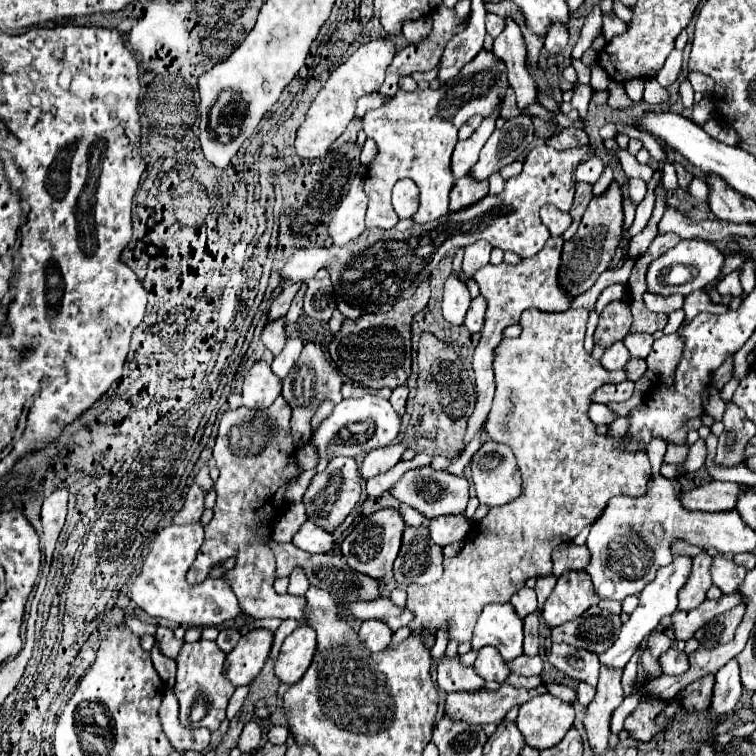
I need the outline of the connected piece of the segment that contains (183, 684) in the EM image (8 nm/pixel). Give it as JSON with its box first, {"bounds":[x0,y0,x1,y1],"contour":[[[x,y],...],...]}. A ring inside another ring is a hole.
{"bounds":[174,639,234,731],"contour":[[[200,639],[196,643],[186,643],[182,647],[182,651],[176,659],[178,673],[176,673],[176,685],[174,687],[176,687],[176,697],[180,701],[180,723],[184,727],[196,727],[190,713],[198,701],[202,701],[202,707],[206,709],[202,723],[206,723],[206,719],[210,719],[206,723],[206,727],[214,727],[214,731],[216,731],[220,727],[220,723],[226,719],[226,705],[234,693],[234,687],[228,685],[228,679],[224,679],[224,675],[222,675],[224,659],[226,659],[226,653],[214,641]]]}

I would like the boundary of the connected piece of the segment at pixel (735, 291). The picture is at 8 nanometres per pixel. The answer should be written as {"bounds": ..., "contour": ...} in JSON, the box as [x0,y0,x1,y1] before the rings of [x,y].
{"bounds":[716,265,744,297],"contour":[[[740,265],[736,271],[728,273],[728,275],[716,285],[716,291],[718,291],[720,295],[734,295],[734,297],[740,297],[740,295],[742,295],[742,285],[740,285],[742,269],[744,269],[744,265]]]}

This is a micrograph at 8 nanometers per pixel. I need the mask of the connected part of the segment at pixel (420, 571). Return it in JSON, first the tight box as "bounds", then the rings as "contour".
{"bounds":[394,527,442,587],"contour":[[[406,527],[402,549],[394,563],[394,577],[400,587],[436,583],[442,575],[442,559],[442,549],[432,543],[428,527]]]}

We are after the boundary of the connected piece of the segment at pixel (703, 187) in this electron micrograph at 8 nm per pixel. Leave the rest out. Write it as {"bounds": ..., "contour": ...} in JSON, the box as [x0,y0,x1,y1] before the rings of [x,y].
{"bounds":[689,178,709,202],"contour":[[[694,178],[689,185],[689,193],[696,199],[706,202],[709,195],[709,187],[703,179]]]}

